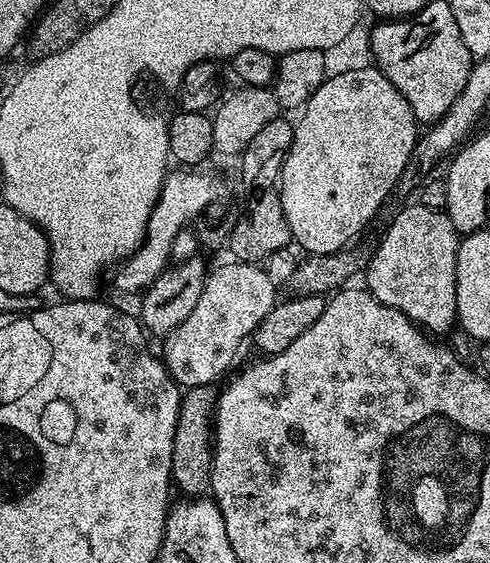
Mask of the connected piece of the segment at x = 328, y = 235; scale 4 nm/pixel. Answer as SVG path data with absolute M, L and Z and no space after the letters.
M373 65L358 68L352 72L344 72L342 75L327 77L326 80L312 92L311 98L306 102L306 105L301 108L297 117L299 118L296 118L294 122L292 148L286 154L286 162L282 166L282 176L280 179L280 193L282 195L284 216L288 220L291 239L293 239L295 243L299 242L299 244L307 250L305 252L307 255L334 254L337 250L347 249L347 247L353 243L350 241L373 220L374 213L382 206L382 201L384 201L389 194L393 195L395 193L398 178L404 172L404 168L412 156L414 143L417 142L420 137L420 126L414 117L408 100L404 100L404 96L400 91L382 75L381 70L375 68Z

